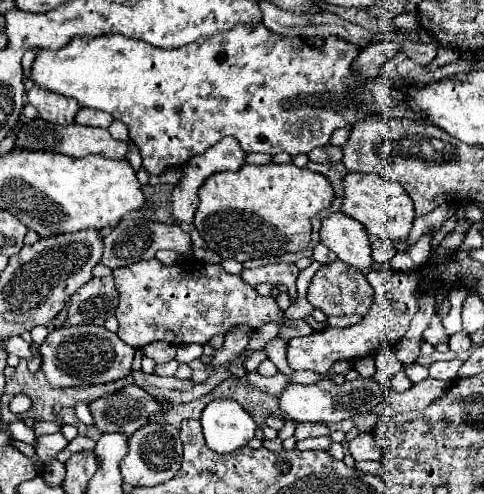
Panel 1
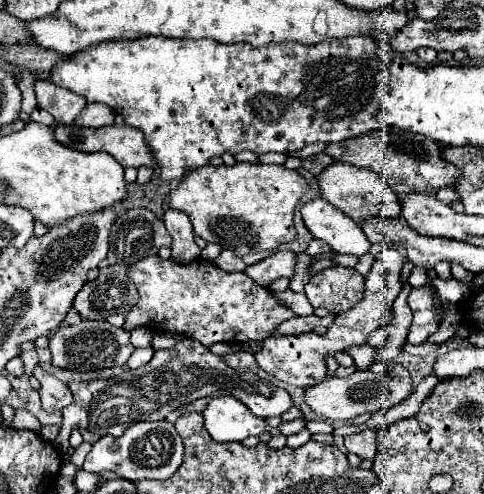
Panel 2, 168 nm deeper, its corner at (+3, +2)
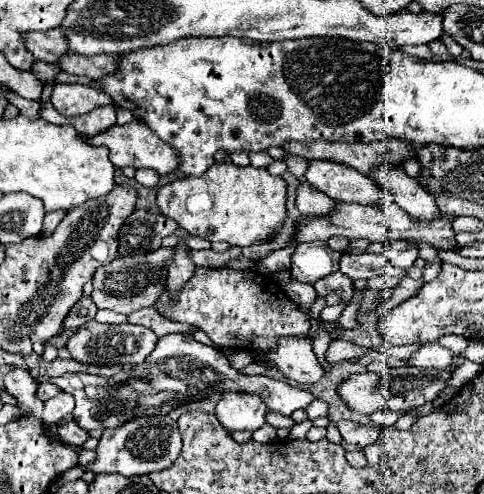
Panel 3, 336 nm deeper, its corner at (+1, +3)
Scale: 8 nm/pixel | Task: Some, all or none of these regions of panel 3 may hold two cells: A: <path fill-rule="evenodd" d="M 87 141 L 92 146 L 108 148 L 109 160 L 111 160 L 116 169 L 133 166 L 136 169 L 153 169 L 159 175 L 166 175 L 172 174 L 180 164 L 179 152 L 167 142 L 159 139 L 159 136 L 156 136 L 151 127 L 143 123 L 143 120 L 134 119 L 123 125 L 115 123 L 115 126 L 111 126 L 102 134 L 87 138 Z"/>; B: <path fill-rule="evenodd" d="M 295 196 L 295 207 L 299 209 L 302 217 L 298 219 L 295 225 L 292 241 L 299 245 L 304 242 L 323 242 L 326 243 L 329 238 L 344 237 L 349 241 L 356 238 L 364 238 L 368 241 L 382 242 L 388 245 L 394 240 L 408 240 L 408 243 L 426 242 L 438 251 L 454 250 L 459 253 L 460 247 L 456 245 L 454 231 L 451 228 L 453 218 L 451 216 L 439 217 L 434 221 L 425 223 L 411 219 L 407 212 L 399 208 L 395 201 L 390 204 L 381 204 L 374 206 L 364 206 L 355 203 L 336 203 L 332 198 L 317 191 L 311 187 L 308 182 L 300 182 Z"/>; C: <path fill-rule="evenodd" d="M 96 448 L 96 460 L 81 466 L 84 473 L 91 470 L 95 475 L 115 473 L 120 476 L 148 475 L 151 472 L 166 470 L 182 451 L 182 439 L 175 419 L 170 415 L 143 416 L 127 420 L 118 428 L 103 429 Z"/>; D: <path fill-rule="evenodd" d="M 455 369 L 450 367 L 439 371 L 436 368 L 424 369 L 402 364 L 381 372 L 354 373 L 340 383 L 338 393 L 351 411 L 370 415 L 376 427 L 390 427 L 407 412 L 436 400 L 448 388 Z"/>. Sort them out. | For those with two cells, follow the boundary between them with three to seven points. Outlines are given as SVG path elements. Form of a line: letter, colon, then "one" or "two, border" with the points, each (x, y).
A: one
B: two, border (336, 203), (326, 214), (302, 215)
C: one
D: two, border (369, 414), (382, 408), (391, 409), (402, 414)

